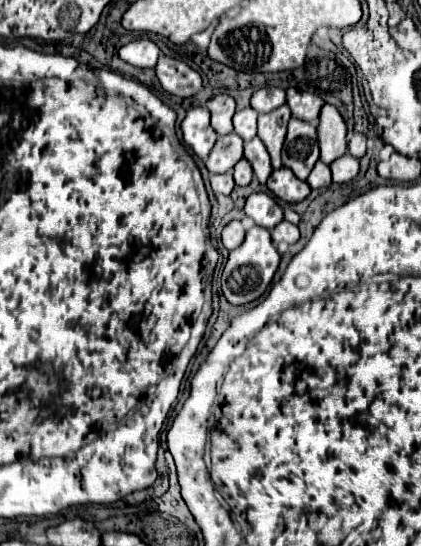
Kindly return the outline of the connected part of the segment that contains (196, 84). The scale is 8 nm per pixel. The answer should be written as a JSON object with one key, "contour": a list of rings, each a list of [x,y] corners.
{"contour":[[[160,55],[154,71],[156,71],[160,85],[172,95],[192,97],[202,89],[202,77],[178,59]]]}

